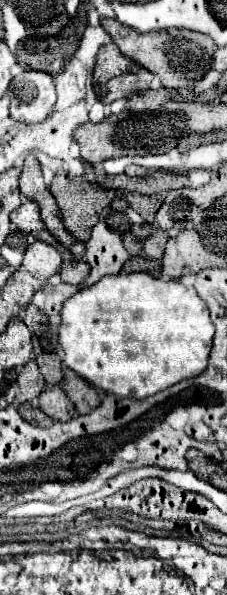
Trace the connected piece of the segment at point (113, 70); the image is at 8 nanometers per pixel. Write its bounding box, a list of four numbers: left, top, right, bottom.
[94,43,142,89]

